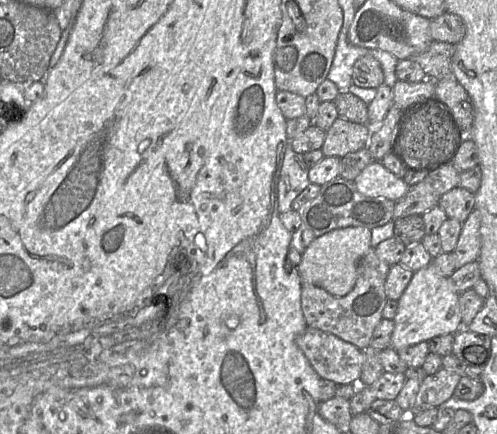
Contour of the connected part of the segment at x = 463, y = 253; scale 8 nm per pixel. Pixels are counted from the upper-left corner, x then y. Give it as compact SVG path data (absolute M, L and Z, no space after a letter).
M475 208L462 224L461 234L454 250L455 269L478 261L481 249L480 223L480 212Z

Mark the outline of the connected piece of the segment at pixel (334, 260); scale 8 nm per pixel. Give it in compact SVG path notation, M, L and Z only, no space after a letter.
M364 227L334 229L316 237L306 247L297 266L302 284L323 288L337 297L345 296L353 289L357 279L358 263L370 247L371 231Z

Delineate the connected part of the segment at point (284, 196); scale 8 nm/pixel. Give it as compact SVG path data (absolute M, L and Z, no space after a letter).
M287 146L277 183L277 202L280 213L292 210L292 202L310 184L309 168L303 154Z

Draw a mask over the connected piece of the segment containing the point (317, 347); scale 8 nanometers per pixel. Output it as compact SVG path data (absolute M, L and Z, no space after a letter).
M311 327L296 339L321 379L337 384L358 384L364 363L364 351L337 336Z

